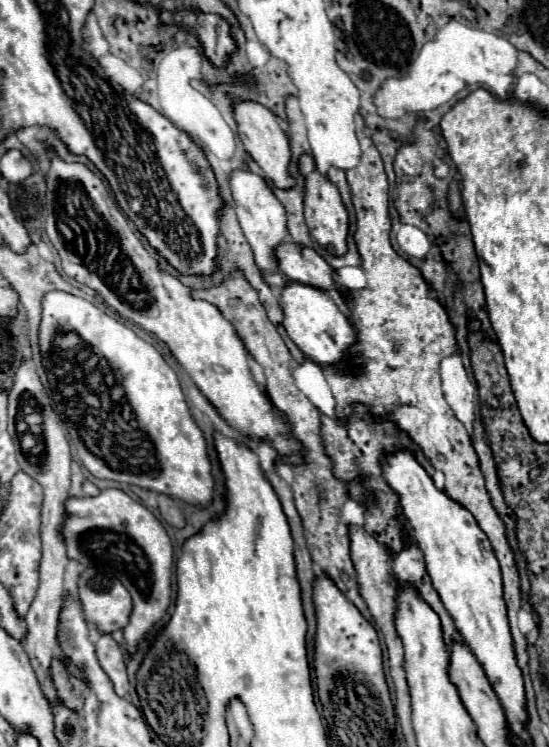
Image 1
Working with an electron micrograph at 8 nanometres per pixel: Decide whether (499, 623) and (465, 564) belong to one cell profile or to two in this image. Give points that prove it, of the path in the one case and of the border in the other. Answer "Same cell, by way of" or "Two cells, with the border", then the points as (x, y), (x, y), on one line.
Same cell, by way of (483, 594)

